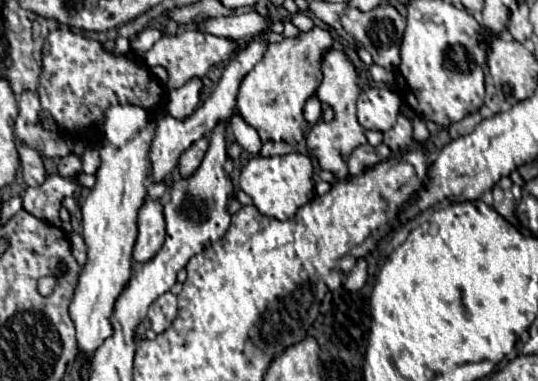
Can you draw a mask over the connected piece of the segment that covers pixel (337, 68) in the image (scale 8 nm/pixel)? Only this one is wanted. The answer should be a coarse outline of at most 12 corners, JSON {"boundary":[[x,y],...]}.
{"boundary":[[339,50],[323,58],[315,96],[335,120],[319,120],[307,150],[335,178],[365,140],[357,122],[357,70]]}

